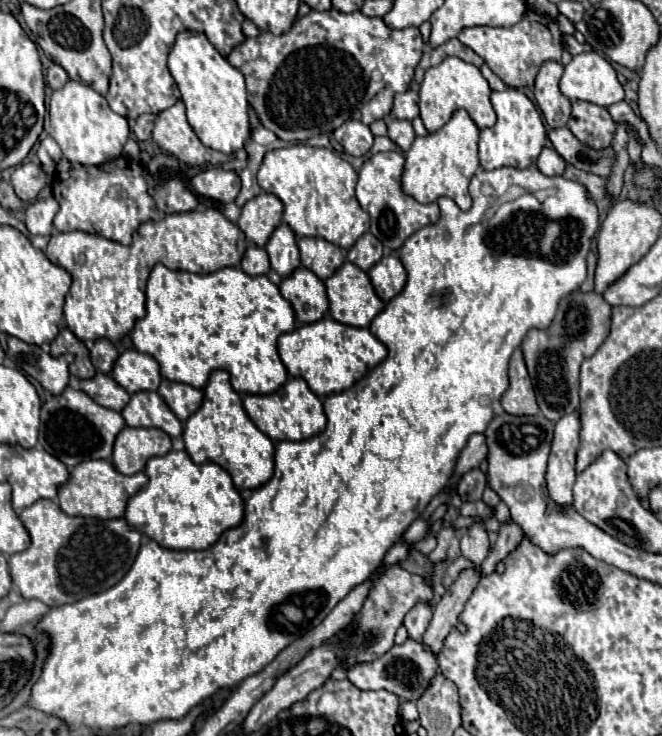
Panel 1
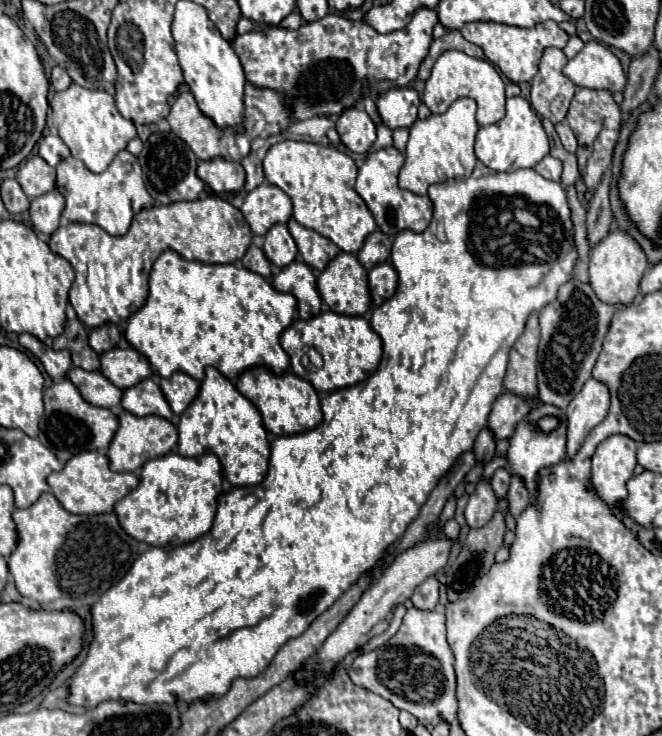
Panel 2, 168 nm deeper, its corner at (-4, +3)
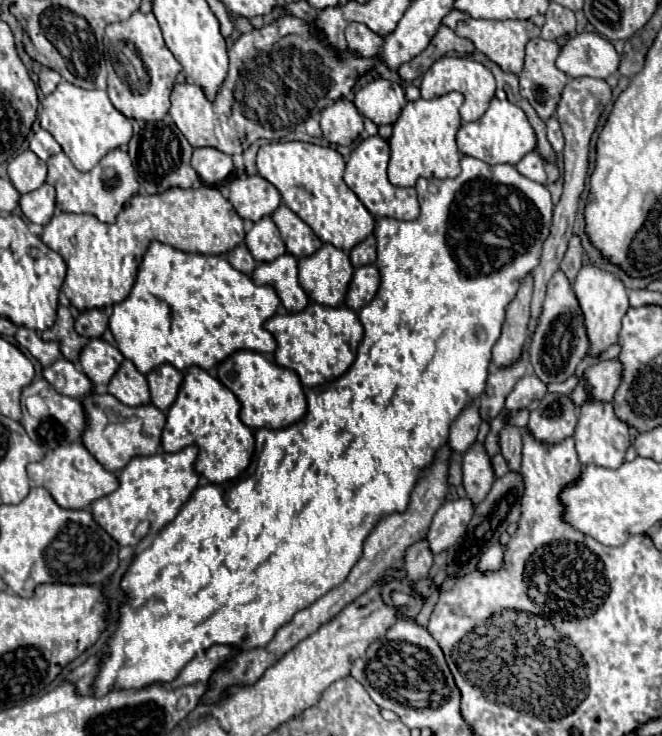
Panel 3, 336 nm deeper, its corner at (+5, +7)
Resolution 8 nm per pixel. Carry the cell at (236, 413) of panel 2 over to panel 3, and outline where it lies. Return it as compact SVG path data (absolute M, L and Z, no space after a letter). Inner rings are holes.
M191 366L185 372L177 400L167 410L167 424L163 428L161 446L165 452L179 452L185 446L197 446L199 454L195 470L213 484L223 484L237 478L251 464L255 450L253 430L247 428L239 418L239 400L235 394L209 372L199 366Z

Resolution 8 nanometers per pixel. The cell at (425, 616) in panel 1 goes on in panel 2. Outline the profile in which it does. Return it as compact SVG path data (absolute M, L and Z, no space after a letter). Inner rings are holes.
M428 578L424 580L412 594L412 604L414 608L424 608L424 610L436 610L438 606L438 580Z

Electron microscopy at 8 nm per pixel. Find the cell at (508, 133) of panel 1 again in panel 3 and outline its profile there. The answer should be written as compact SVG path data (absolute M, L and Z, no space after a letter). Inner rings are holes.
M493 98L489 110L479 120L461 124L457 132L457 148L463 154L479 158L487 164L517 164L527 152L533 152L537 148L537 140L525 112L519 106L511 104L509 100L501 102Z

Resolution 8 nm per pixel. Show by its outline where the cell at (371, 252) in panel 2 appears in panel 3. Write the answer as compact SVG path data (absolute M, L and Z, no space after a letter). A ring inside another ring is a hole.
M369 236L367 240L363 240L361 244L357 244L351 252L349 252L351 264L355 268L365 266L365 264L373 264L375 262L375 236Z

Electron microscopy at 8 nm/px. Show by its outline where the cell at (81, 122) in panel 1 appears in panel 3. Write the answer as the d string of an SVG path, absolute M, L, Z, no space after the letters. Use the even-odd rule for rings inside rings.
M65 80L57 86L55 92L45 96L38 120L43 129L55 136L73 166L81 172L89 172L107 152L127 144L133 136L129 118L111 104L105 90L83 90Z

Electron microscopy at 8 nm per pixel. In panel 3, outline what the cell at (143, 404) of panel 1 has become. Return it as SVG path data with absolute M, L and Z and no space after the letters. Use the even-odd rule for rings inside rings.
M123 360L107 388L117 400L121 400L127 406L141 406L151 402L147 378L135 368L131 360Z

